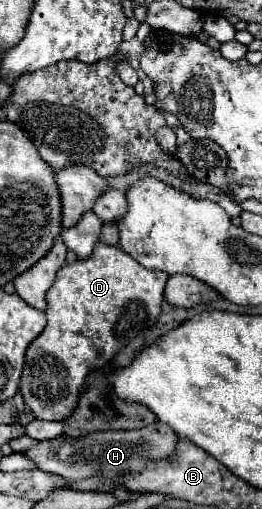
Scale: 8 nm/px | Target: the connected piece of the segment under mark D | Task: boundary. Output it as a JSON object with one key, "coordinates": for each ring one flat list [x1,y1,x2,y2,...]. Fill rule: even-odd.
{"coordinates":[[96,243,94,251,88,259,78,259,74,263,66,263,58,273,54,285,46,293,46,317,48,325,36,337,26,351,24,371,20,379,20,393,24,403,34,411,36,419,62,421,66,419,74,407,78,405,80,389,84,385,84,377,92,367,100,369,140,331,148,329,160,315,164,287,168,283,168,273,148,271,136,259,122,253,120,247]]}

